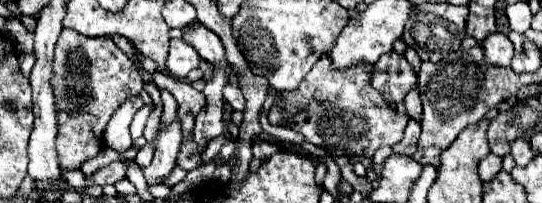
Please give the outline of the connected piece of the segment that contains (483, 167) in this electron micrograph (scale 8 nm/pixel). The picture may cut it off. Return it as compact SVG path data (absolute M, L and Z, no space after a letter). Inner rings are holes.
M488 154L478 164L478 176L480 176L482 182L492 180L492 176L496 176L500 170L502 170L502 158L500 156L494 156L494 154Z

